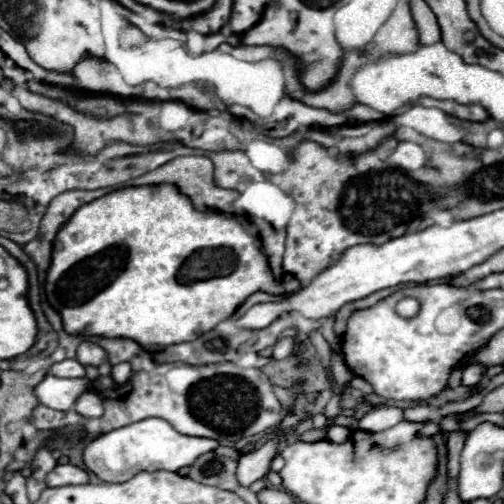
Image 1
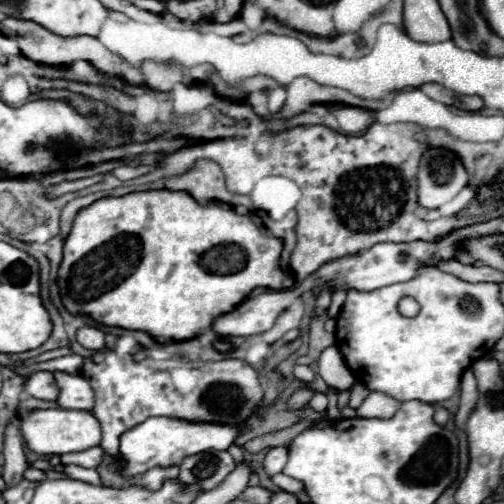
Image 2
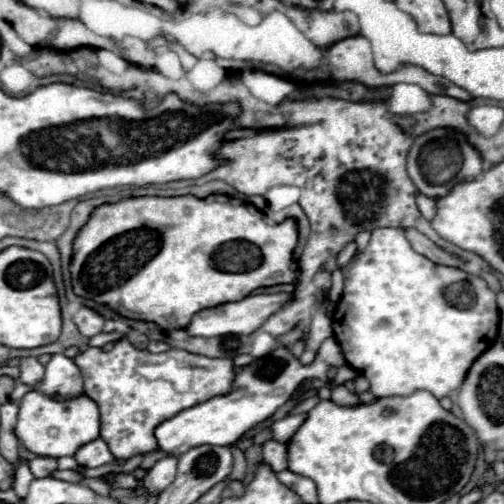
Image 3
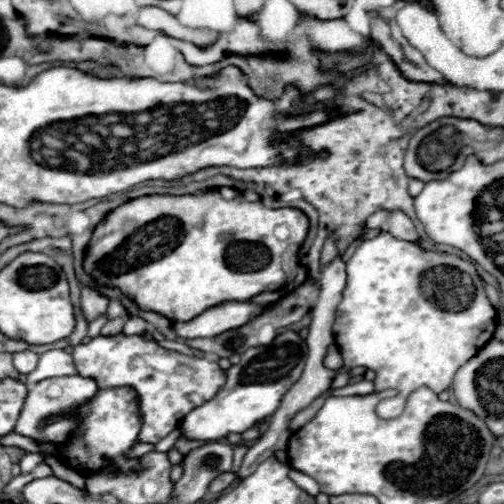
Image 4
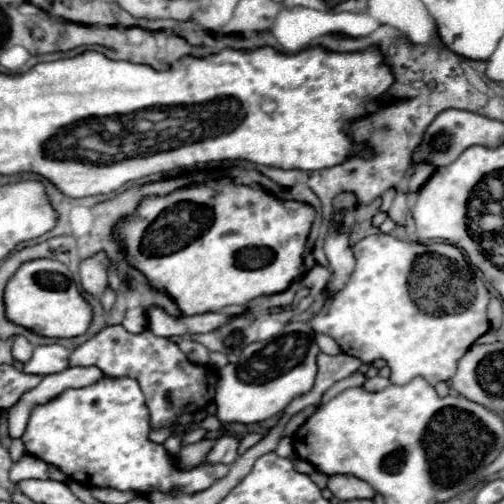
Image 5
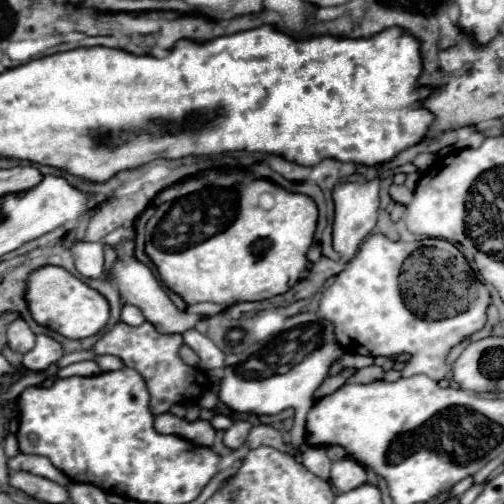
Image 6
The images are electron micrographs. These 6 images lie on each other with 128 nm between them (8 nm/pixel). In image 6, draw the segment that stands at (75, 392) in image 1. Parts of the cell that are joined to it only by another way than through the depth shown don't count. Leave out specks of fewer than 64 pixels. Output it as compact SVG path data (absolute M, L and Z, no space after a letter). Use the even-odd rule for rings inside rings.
M16 318L10 326L8 326L8 346L20 354L32 350L32 344L34 344L36 336L34 332L28 328L26 320L24 318Z

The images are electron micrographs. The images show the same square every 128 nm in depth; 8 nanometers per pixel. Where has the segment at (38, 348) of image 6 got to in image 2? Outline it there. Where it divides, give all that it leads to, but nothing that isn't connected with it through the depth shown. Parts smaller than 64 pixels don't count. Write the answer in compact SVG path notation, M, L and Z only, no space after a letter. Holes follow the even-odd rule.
M54 372L54 382L60 390L56 404L60 408L80 408L92 412L92 388L82 374L68 374L68 372Z

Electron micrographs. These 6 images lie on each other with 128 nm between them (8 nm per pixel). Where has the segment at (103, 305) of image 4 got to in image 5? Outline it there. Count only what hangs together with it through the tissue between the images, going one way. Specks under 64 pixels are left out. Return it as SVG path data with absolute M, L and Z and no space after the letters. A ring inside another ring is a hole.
M96 252L94 256L88 256L80 262L80 280L86 292L102 296L108 284L106 268L108 268L108 256L104 252Z

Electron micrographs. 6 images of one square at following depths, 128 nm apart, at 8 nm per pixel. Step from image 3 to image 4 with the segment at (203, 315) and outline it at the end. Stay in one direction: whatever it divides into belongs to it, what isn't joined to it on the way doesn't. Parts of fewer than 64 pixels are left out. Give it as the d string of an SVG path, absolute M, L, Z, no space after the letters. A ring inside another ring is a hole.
M226 302L216 308L208 308L200 316L192 318L190 322L182 322L174 326L176 336L180 338L212 338L226 330L240 328L248 324L254 316L262 312L260 306L252 302Z

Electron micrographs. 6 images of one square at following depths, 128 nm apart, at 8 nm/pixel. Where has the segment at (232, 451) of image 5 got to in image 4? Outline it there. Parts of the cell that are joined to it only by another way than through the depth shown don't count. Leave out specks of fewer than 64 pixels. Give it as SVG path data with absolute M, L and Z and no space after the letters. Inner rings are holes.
M224 440L208 442L184 456L184 474L176 482L180 500L200 500L208 492L208 484L222 472L232 468L232 446Z

